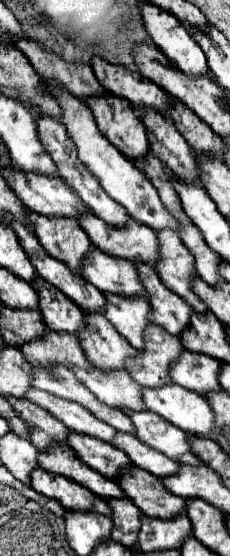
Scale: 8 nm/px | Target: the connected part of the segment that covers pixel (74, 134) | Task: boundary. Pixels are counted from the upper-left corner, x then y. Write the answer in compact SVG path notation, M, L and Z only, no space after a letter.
M46 86L46 90L54 90L54 94L58 94L58 104L62 104L62 124L66 126L66 130L70 134L70 140L76 144L78 158L98 178L98 182L104 188L104 192L112 200L122 204L132 218L136 218L138 222L146 224L148 228L152 228L156 232L160 232L164 228L170 228L170 230L178 232L178 222L162 206L162 202L158 198L158 192L154 190L150 180L128 158L122 158L122 154L118 154L118 148L112 146L102 136L102 132L96 126L94 114L88 110L88 106L78 102L78 98L70 98L70 94L66 94L66 90L58 90L58 86Z

